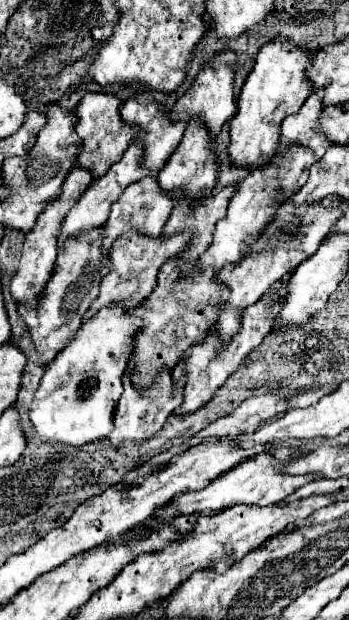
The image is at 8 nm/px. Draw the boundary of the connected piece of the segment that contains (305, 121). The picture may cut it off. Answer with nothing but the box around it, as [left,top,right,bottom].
[281,90,331,158]

